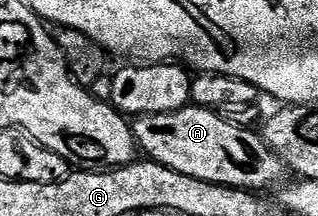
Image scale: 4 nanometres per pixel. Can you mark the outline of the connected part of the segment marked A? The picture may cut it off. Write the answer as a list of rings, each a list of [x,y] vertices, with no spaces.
[[[189,105],[174,113],[140,115],[131,124],[136,144],[143,154],[144,152],[147,154],[145,156],[149,160],[162,163],[186,176],[197,177],[199,180],[227,187],[245,187],[246,190],[257,193],[268,189],[264,187],[274,186],[275,188],[285,178],[283,175],[284,171],[286,172],[286,164],[265,141],[263,134],[247,127],[231,124],[230,121],[224,121],[213,108]]]

